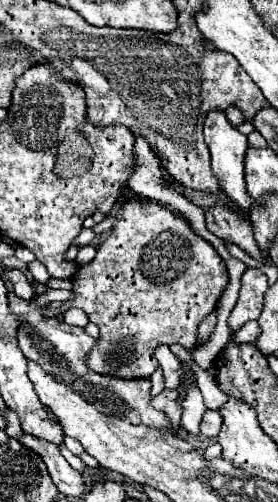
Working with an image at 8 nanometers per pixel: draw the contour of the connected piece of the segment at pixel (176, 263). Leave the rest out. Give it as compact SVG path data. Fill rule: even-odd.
M132 198L122 206L118 222L98 248L96 258L90 264L80 266L74 282L76 286L72 290L76 292L76 298L64 302L60 312L82 308L90 322L100 328L96 348L92 348L88 356L88 368L120 378L148 378L158 368L158 360L154 358L156 346L176 342L186 350L196 346L196 328L220 300L220 294L228 284L228 272L226 262L218 256L214 246L200 238L190 224L176 216L166 204L150 198Z

